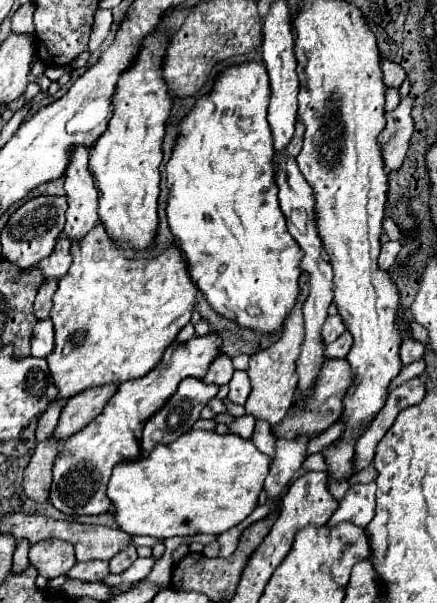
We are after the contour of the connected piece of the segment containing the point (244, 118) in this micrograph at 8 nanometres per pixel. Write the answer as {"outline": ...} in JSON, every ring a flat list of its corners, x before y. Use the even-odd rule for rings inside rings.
{"outline":[[252,60,252,62,242,62,242,64,234,64,228,66,226,70,222,70,216,78,214,78,214,86,208,94,204,94,188,112,186,118,180,120,178,126,178,138,172,150,172,158,166,164,166,186,168,186,168,204,166,204,166,216,168,216,168,224,172,234,178,238,180,248,188,260,188,270,192,280,198,284,198,288,202,290,202,294,206,296,206,300,210,302,210,306,222,314,224,318,236,320,236,324,240,324,242,328,248,328,252,332,258,334,272,334,278,332,286,318,290,316,292,308,296,306,296,300,300,298,300,284,298,284,298,276,300,276,300,260,302,260,302,252,300,246,296,244,296,240,290,236,290,232,286,230,286,220,284,214,278,206,278,192,276,192,276,182,274,182,274,168,272,168,272,156,274,156,274,148,272,148,272,136,270,136,270,126,268,120,264,118,264,110,268,110,268,100,270,100,270,84,268,84,268,74,266,68,260,60]]}

